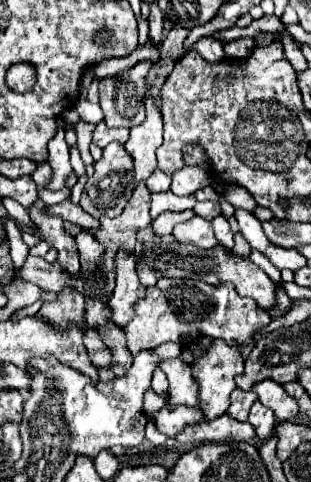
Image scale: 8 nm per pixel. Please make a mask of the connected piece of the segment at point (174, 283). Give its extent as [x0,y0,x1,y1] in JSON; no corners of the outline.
[126,278,270,356]

